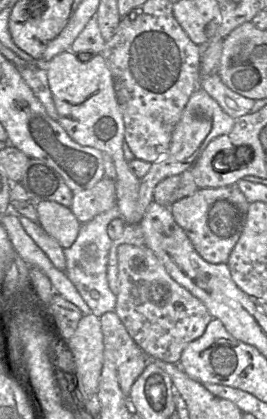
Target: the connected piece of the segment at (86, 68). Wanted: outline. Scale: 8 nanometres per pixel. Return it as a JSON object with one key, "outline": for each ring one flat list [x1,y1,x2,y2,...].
{"outline":[[67,50,44,64,44,69,58,113,58,123,75,142,111,156,116,168,115,206,126,224,139,223,137,201,140,179,130,171,123,155,123,116,117,102,111,72,102,54,84,56]]}

